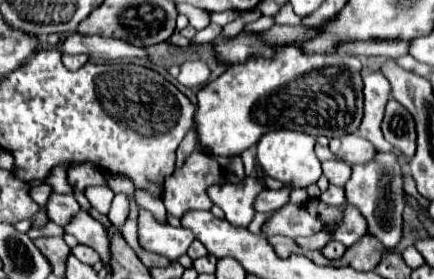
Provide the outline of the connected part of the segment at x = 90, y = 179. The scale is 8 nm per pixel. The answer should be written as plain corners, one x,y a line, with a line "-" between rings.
81,163
81,165
69,165
67,169
67,183
77,187
79,191
85,191
89,185
105,185
107,181
103,179
101,171
91,165
91,163

